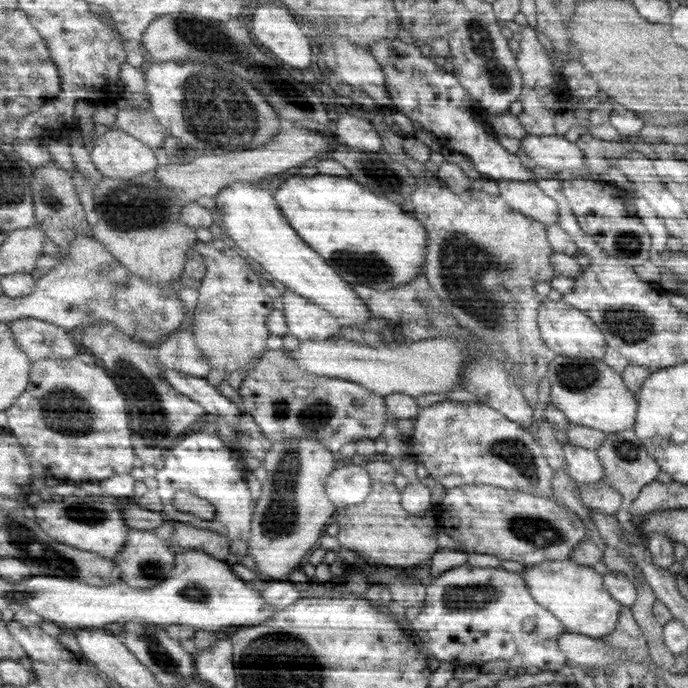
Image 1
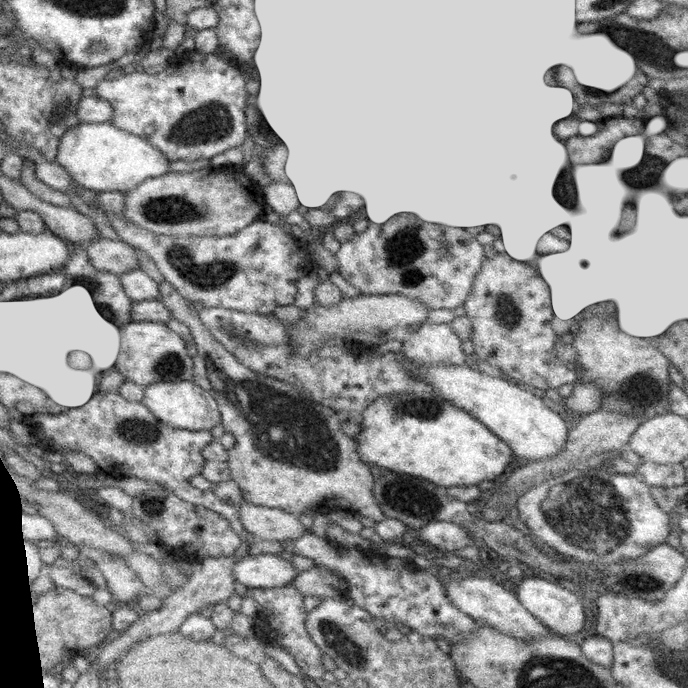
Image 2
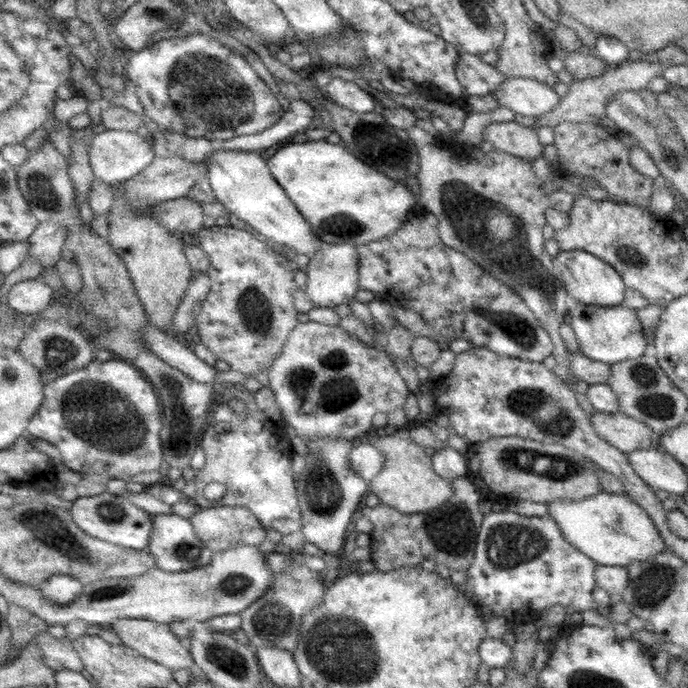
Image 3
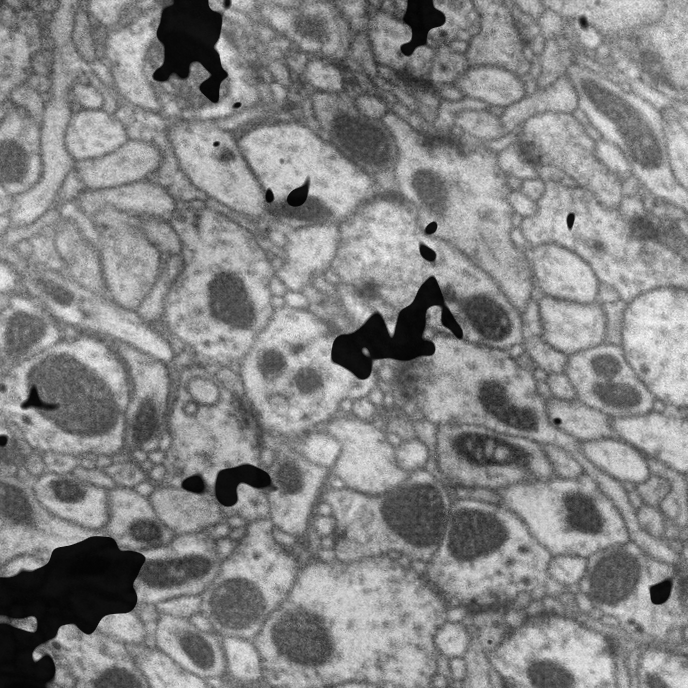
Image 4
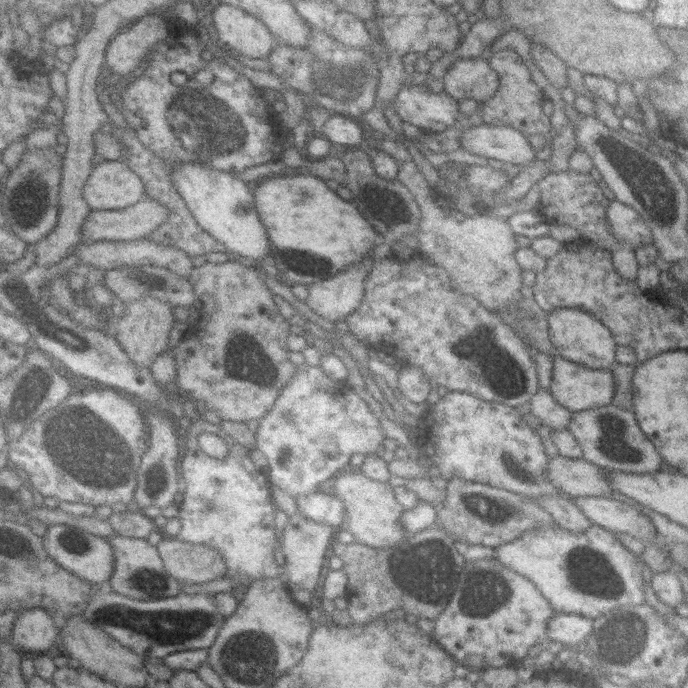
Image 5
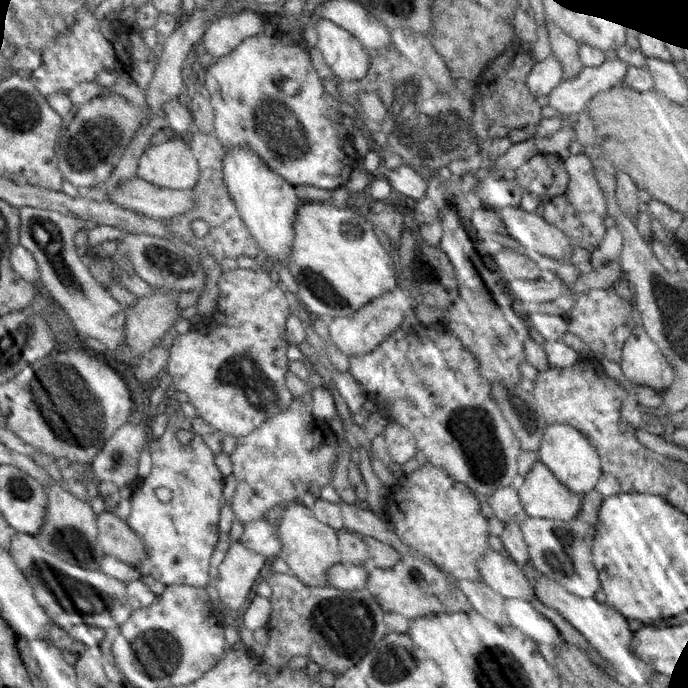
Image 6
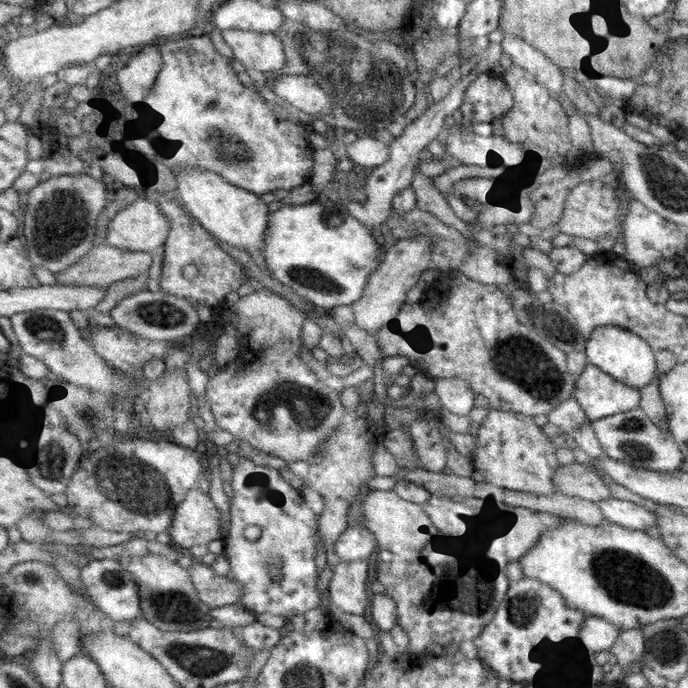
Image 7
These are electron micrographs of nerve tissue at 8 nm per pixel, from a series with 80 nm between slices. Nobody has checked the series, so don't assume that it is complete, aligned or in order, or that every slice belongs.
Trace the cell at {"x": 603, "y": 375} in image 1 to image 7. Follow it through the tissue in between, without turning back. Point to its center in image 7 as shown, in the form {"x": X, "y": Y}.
{"x": 599, "y": 396}

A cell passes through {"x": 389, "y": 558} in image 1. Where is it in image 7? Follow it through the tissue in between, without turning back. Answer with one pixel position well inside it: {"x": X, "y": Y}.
{"x": 402, "y": 528}

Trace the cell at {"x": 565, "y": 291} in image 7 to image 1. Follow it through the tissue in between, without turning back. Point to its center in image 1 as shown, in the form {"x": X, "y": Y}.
{"x": 634, "y": 316}

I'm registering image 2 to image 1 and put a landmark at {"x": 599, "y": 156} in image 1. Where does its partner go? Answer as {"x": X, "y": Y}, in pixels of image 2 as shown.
{"x": 210, "y": 584}

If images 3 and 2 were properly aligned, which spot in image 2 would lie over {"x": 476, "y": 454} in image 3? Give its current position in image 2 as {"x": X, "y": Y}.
{"x": 260, "y": 208}

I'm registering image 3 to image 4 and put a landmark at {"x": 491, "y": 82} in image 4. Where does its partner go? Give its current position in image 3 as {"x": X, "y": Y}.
{"x": 515, "y": 94}

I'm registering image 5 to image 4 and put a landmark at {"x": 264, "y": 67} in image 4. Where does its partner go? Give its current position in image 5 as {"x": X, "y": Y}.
{"x": 284, "y": 122}

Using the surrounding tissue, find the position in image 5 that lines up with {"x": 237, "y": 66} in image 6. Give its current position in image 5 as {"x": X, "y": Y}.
{"x": 146, "y": 73}

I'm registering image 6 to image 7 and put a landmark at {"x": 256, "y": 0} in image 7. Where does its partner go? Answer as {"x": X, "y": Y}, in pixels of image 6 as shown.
{"x": 361, "y": 0}

